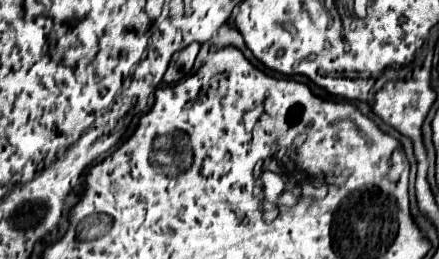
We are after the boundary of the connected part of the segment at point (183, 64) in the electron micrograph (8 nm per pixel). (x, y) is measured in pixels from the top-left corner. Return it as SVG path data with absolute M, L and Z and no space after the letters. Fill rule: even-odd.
M193 42L187 48L179 50L179 54L173 54L163 80L167 84L173 84L173 82L179 82L179 80L187 78L189 72L191 72L191 68L193 68L193 62L197 58L197 52L199 52L199 44Z

